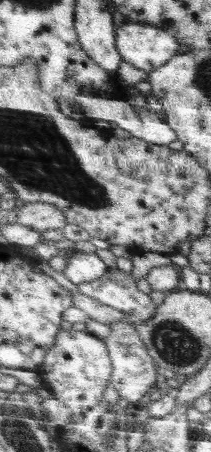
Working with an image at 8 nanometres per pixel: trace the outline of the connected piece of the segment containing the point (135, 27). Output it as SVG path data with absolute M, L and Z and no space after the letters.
M129 20L118 27L118 49L127 62L152 73L179 55L181 43L161 26Z

